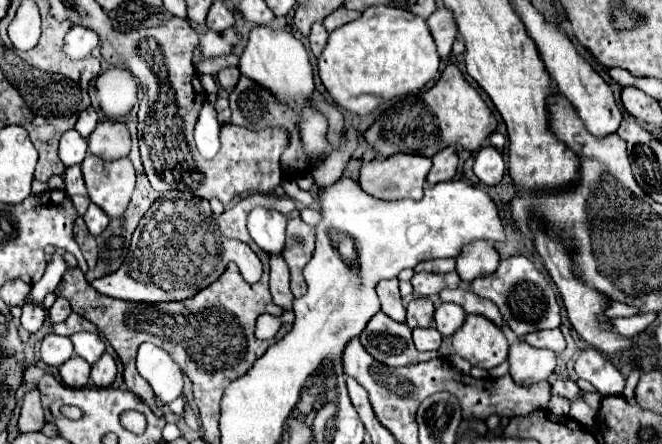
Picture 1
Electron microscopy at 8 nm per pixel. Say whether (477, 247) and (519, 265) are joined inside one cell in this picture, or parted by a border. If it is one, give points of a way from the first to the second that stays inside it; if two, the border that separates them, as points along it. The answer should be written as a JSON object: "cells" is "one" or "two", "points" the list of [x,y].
{"cells":"two","points":[[463,284],[472,282],[475,278],[488,276],[489,274],[495,272],[497,266],[499,265],[500,259]]}

